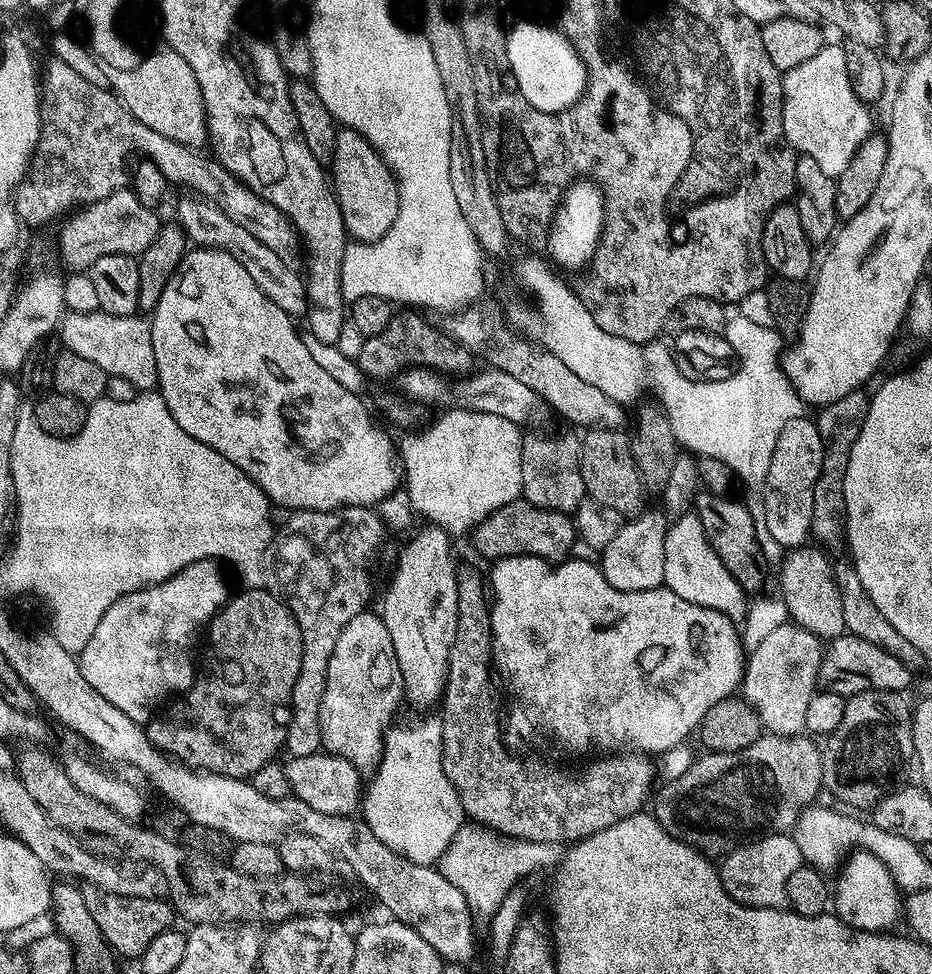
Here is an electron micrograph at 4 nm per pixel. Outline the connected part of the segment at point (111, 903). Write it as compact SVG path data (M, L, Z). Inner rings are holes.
M84 884L80 888L80 893L82 898L86 898L86 910L90 910L94 922L98 922L98 930L104 936L104 943L113 953L117 952L120 956L140 957L146 946L150 946L154 938L158 938L158 934L167 932L173 927L174 909L167 899L147 900L119 896L110 894L93 884Z

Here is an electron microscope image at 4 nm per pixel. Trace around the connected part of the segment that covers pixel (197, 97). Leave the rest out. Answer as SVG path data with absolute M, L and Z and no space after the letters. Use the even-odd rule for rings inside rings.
M163 51L145 55L144 63L134 70L107 69L107 83L142 126L150 126L162 138L170 138L187 148L203 149L208 144L208 115L198 78L194 78L194 70L190 70L182 54Z

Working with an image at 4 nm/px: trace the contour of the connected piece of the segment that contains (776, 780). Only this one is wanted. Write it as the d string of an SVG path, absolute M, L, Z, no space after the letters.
M761 734L754 743L746 746L746 750L738 750L737 752L708 752L704 757L693 759L692 764L685 773L676 779L669 779L664 789L657 791L654 796L654 804L656 800L656 809L654 815L656 821L666 829L674 838L678 838L682 842L689 844L691 848L697 848L701 856L709 858L723 858L729 852L733 852L735 848L739 848L742 844L753 844L755 840L761 840L767 836L775 836L777 834L787 833L789 830L795 829L796 821L799 820L801 812L805 808L817 803L816 795L822 792L822 764L821 745L817 743L811 735L801 734L799 736L773 736L771 734Z

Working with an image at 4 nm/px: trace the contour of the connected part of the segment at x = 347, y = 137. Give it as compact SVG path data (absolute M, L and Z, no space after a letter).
M346 127L339 129L330 163L330 183L333 192L336 193L338 206L342 210L345 233L353 241L361 244L374 244L377 240L381 240L386 234L386 230L390 230L390 226L394 226L394 218L398 218L400 206L400 186L396 182L395 174L388 167L388 163L380 157L379 152L369 140L362 138L362 134Z

